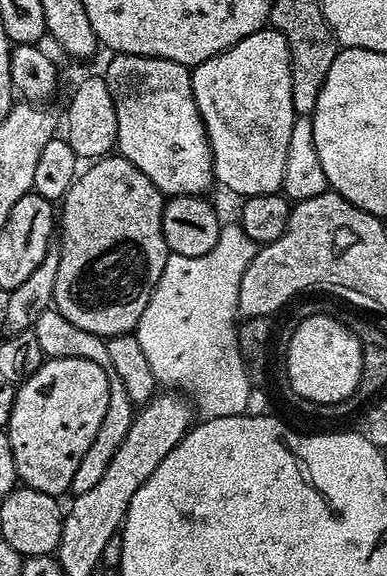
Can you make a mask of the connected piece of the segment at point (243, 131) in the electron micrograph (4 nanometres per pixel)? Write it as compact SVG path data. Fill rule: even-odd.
M272 27L255 31L218 57L196 65L191 76L195 103L211 147L216 184L238 193L241 199L278 192L283 183L283 166L287 163L287 147L291 144L291 127L295 120L291 103L291 55L285 36Z

